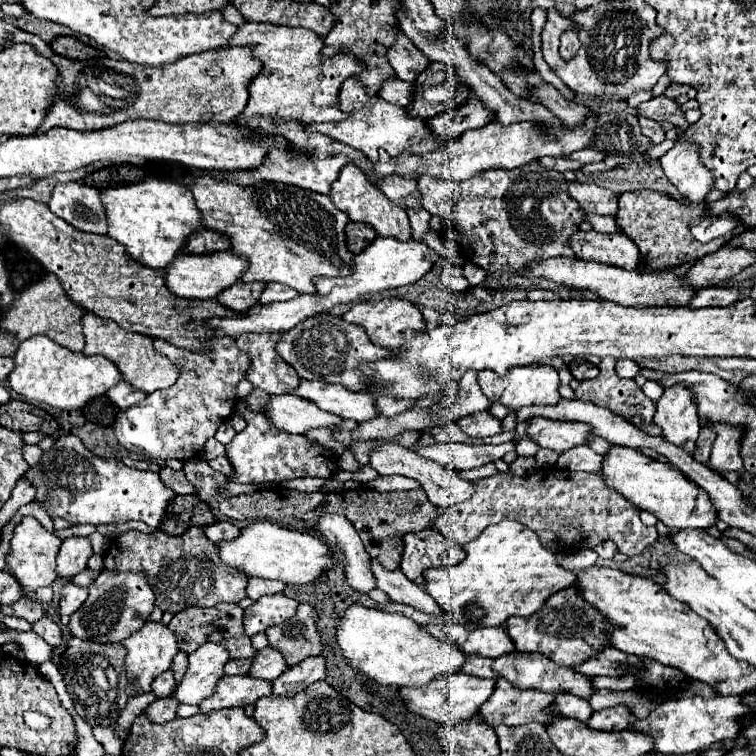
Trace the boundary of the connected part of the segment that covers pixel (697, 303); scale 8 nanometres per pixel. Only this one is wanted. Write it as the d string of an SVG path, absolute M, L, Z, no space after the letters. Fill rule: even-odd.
M703 287L697 291L697 295L691 299L689 307L699 309L699 307L727 307L739 301L739 291L735 287Z

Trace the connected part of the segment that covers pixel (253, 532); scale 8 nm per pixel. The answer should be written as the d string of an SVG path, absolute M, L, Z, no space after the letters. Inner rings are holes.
M255 521L247 525L241 535L233 541L217 543L219 557L225 565L235 567L249 577L263 577L263 579L277 579L291 585L303 585L315 581L321 573L335 567L335 557L331 549L315 535L291 531L279 527L269 521Z

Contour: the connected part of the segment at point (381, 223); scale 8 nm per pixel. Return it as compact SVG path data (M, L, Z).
M347 163L341 169L337 181L331 187L331 199L337 205L337 209L341 209L349 215L351 221L365 221L365 223L373 225L373 229L381 237L397 237L401 241L403 239L409 241L413 237L407 213L401 207L397 207L393 201L389 201L377 187L373 187L373 183L369 183L367 175L359 167L355 167L353 163Z

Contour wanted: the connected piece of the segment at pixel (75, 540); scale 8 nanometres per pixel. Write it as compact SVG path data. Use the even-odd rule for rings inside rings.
M67 537L57 555L57 573L59 577L71 579L79 571L87 569L87 561L93 555L91 543L87 537Z

